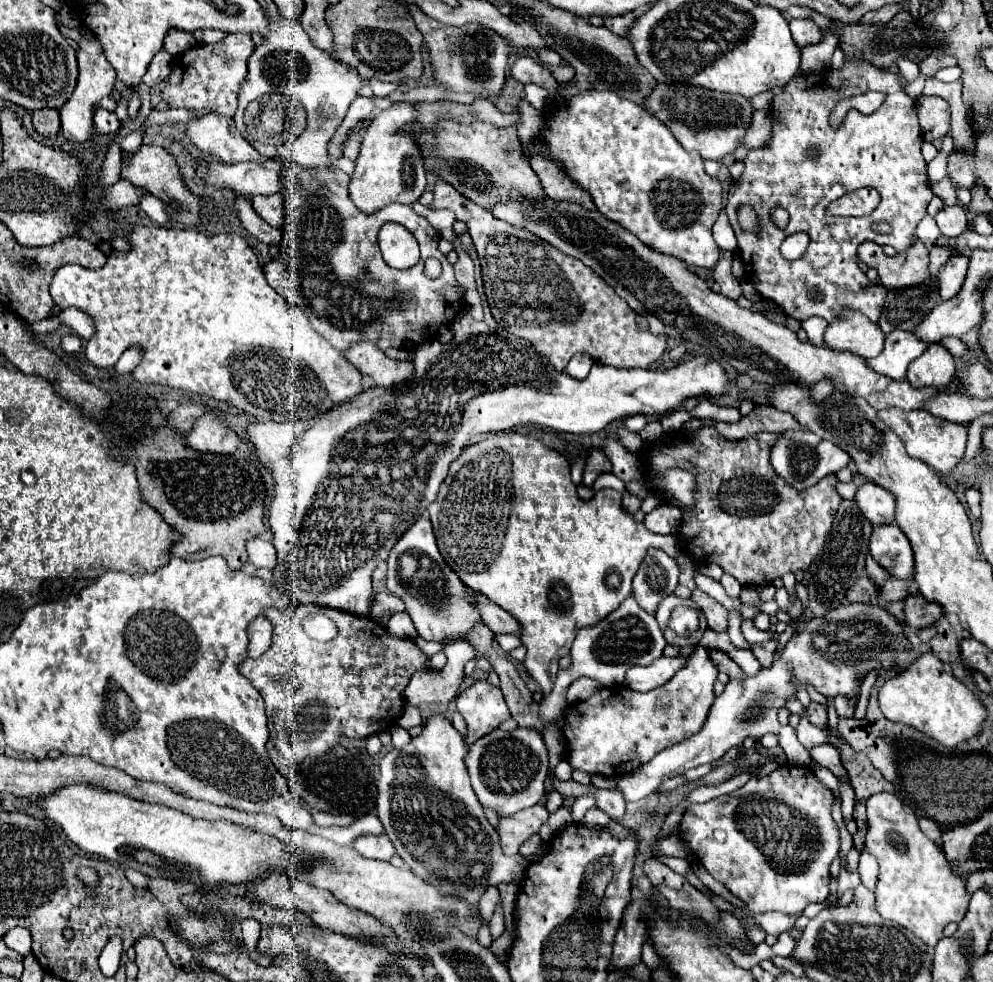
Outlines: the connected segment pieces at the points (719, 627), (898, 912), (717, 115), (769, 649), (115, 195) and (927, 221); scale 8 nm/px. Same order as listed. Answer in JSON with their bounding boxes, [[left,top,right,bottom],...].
[[692,588,728,632],[866,792,970,946],[648,84,754,160],[752,640,776,666],[102,180,142,210],[916,218,940,246]]

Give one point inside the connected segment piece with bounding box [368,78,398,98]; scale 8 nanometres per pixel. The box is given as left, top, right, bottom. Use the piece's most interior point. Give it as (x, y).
(380, 89)

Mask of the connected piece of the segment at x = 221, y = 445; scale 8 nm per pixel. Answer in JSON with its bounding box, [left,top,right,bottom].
[186,412,240,454]

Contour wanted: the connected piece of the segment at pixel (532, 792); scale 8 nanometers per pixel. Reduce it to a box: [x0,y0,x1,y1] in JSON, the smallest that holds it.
[466,728,548,816]

